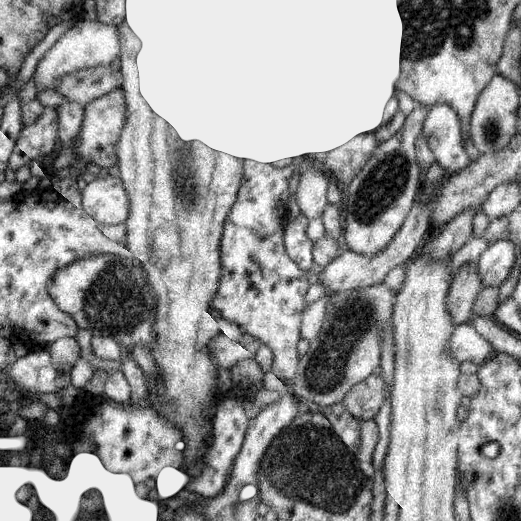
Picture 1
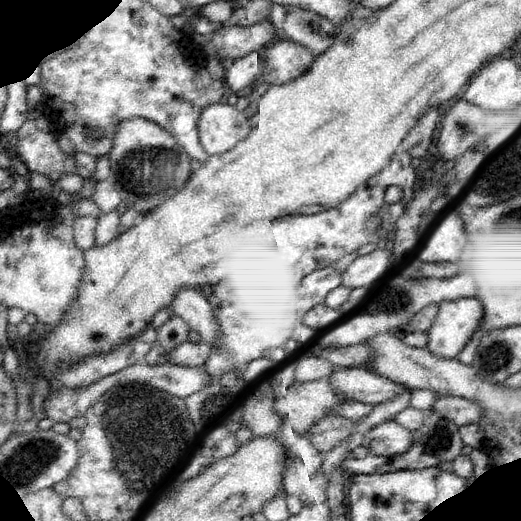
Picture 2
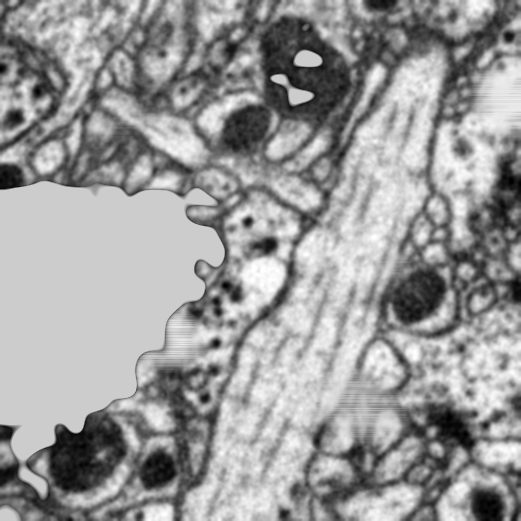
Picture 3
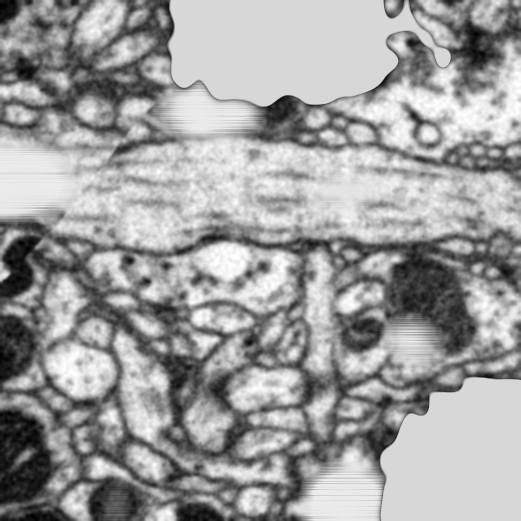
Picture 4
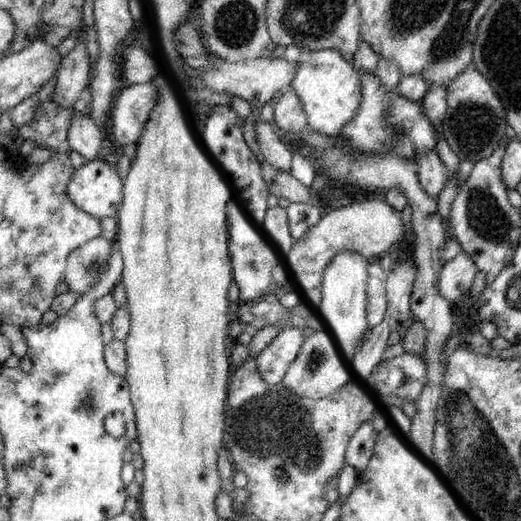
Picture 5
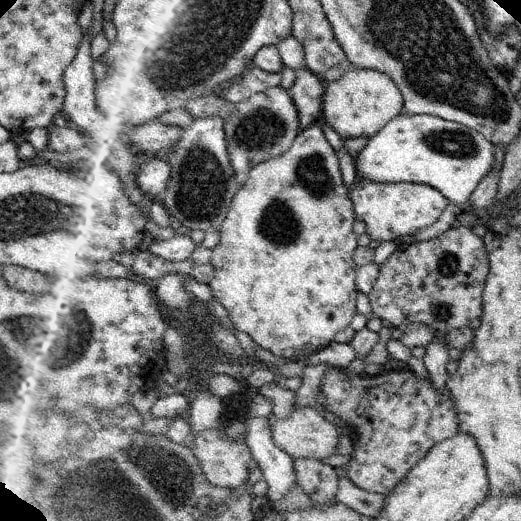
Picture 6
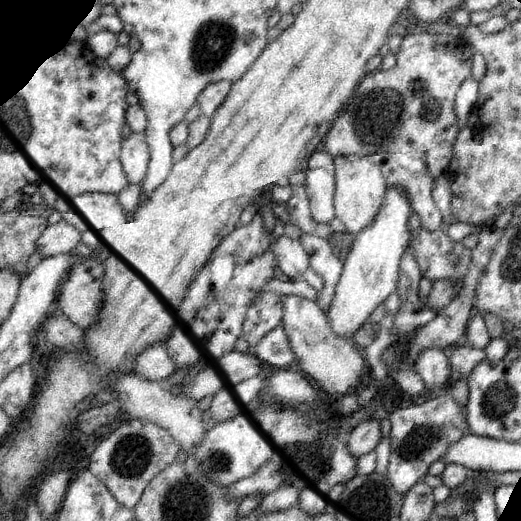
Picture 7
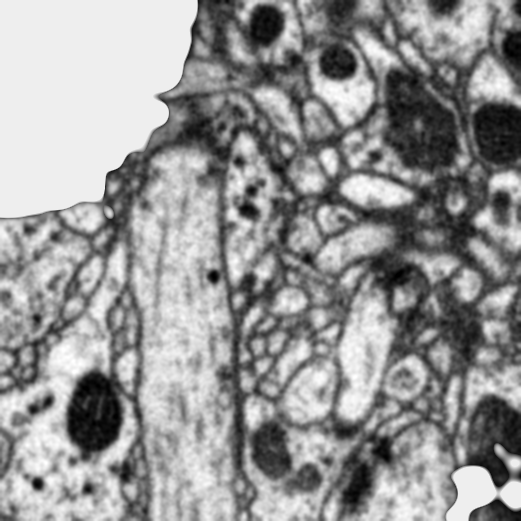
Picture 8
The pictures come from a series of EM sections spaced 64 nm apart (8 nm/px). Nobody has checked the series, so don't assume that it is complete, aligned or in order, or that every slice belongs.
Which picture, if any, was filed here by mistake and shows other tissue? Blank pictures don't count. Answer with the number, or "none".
6

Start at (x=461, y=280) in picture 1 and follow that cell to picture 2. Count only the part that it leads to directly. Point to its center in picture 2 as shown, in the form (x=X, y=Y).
(x=331, y=430)

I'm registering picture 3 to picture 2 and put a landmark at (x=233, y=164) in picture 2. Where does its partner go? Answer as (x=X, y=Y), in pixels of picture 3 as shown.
(x=350, y=343)

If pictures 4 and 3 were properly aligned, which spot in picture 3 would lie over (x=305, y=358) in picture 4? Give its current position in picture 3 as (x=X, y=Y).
(x=206, y=168)

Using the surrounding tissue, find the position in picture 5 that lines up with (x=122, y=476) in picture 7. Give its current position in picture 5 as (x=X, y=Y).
(x=238, y=1)

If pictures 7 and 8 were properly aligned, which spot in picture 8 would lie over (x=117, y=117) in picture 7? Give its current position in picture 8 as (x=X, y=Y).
(x=55, y=305)

